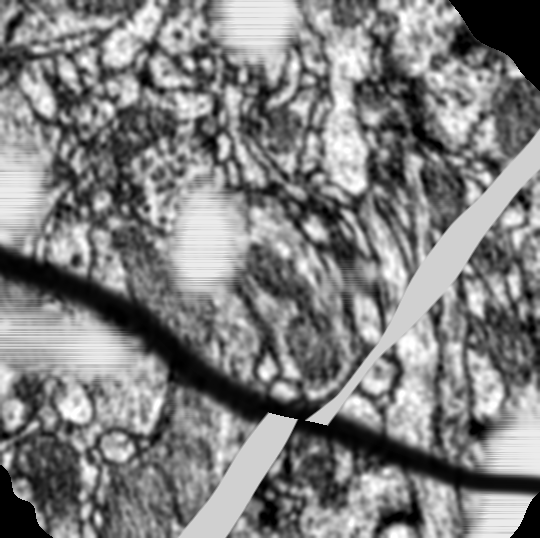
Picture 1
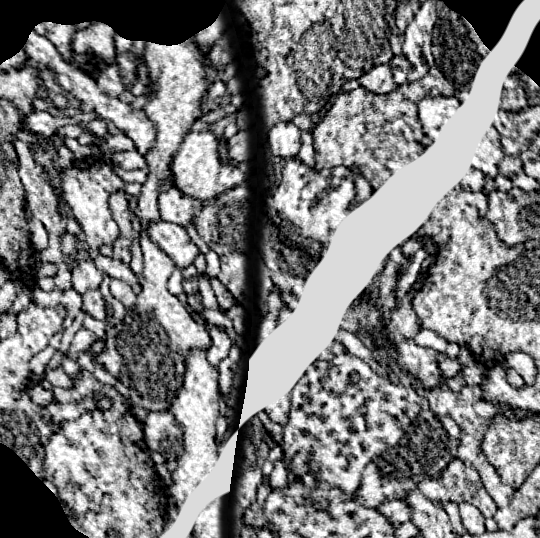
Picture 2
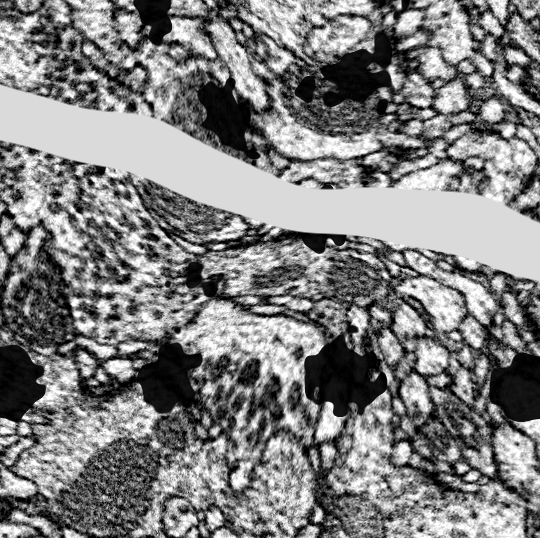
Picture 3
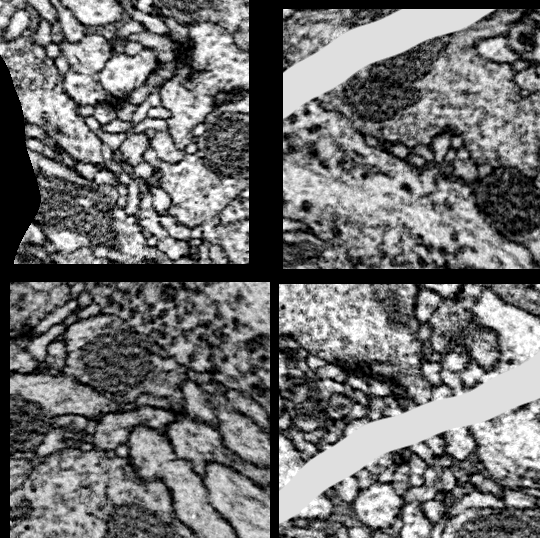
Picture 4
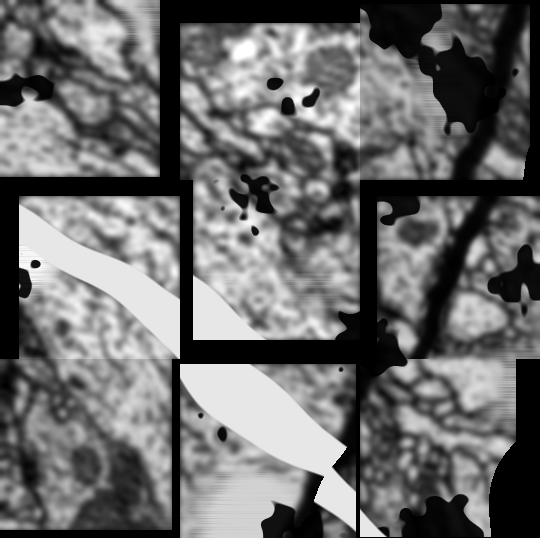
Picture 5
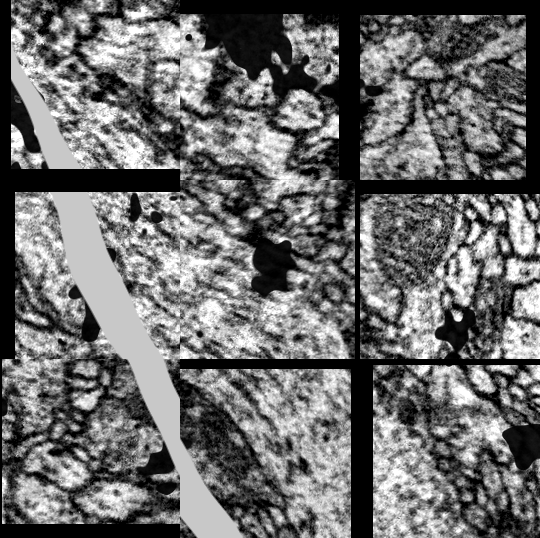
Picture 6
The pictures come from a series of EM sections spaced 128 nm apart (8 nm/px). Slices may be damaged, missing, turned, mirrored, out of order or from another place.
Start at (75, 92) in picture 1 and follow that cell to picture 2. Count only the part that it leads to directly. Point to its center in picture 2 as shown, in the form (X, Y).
(474, 520)

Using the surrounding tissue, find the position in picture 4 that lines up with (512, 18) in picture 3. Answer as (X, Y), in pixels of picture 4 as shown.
(102, 230)

